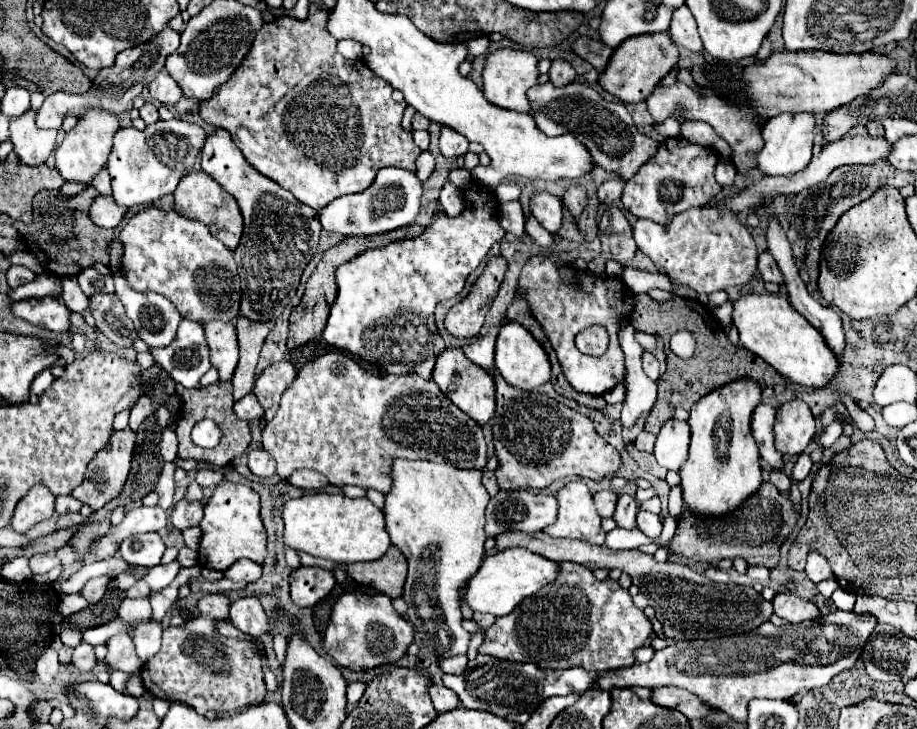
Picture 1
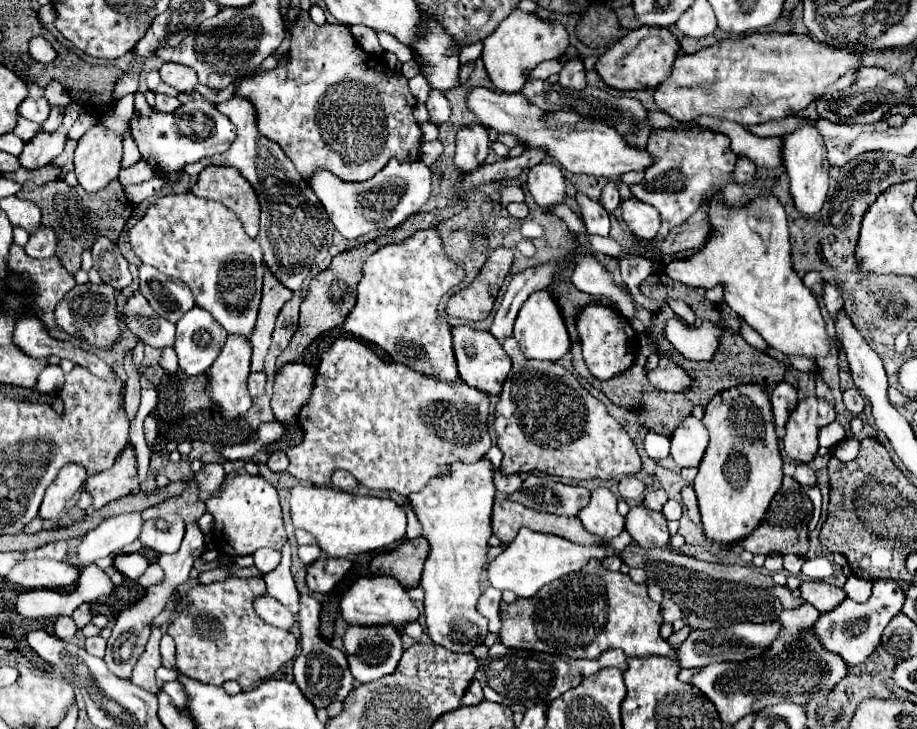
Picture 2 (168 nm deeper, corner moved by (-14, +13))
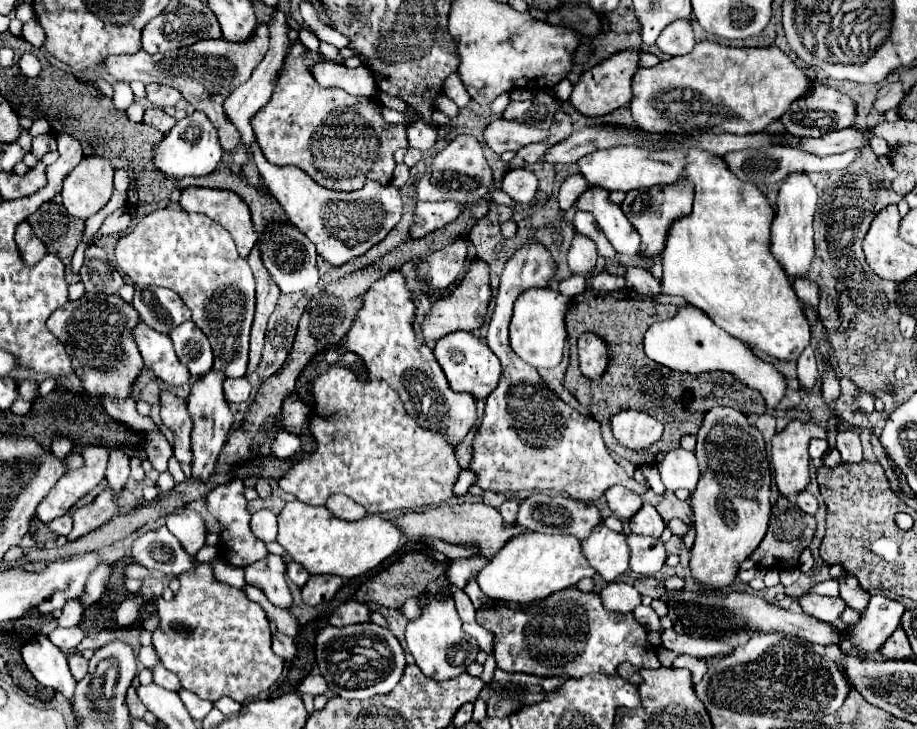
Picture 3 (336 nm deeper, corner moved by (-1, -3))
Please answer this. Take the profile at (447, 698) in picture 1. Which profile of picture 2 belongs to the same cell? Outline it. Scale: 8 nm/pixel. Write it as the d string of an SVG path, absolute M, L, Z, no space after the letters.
M475 680L475 684L471 684L471 688L465 692L463 704L465 706L473 706L473 704L479 704L481 700L483 700L483 692L481 692L481 686L477 684L477 680Z

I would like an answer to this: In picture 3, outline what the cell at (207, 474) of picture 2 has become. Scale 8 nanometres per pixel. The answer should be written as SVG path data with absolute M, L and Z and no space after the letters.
M212 370L206 376L200 376L192 384L190 396L186 400L190 418L194 422L194 428L192 428L192 452L194 452L192 478L194 480L208 480L214 474L214 466L218 462L220 450L222 450L222 446L232 430L232 424L234 424L234 414L230 412L230 406L224 398L224 388L222 388L224 378L226 378L224 372L216 372L216 370Z

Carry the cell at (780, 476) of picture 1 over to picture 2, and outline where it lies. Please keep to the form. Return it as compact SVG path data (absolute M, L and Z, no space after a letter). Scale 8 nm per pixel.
M797 464L797 470L795 470L795 476L793 476L799 484L803 486L817 486L817 478L815 478L815 472L807 466L807 464Z

